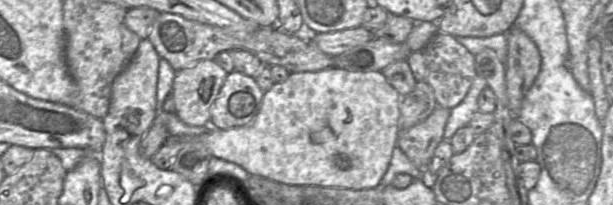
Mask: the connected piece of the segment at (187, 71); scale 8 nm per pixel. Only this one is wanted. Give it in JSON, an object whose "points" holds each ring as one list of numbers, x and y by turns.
{"points":[[201,60,177,71,171,96,180,120,190,126,209,125,211,107,228,74,214,60]]}

